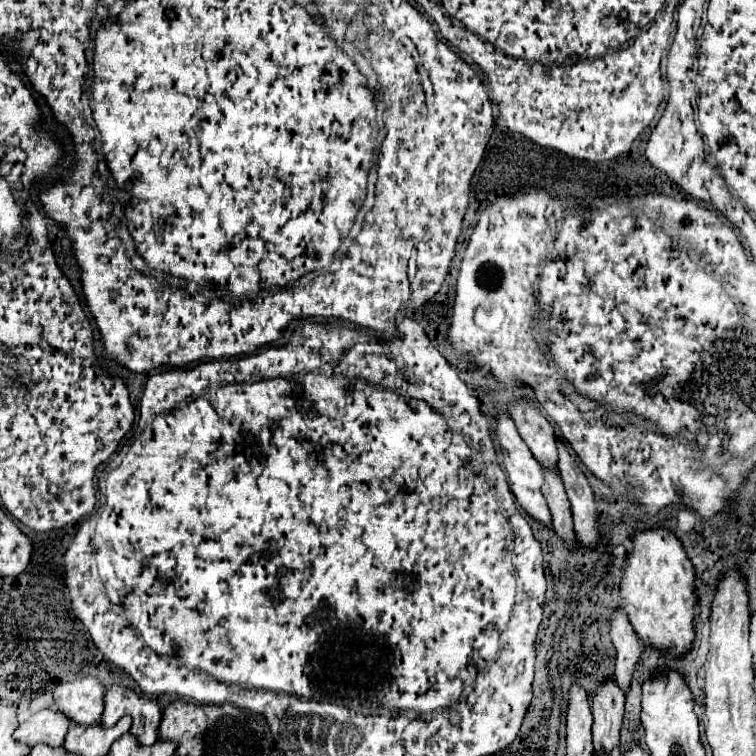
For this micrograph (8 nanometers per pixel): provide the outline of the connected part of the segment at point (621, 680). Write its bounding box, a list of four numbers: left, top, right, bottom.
[609,609,641,691]

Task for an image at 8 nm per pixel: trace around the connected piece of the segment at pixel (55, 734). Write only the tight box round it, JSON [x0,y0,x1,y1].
[13,709,69,747]

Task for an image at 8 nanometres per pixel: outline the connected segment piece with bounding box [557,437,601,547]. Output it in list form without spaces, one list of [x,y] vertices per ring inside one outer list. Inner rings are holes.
[[[557,437],[557,453],[559,453],[557,469],[559,469],[561,481],[565,485],[567,497],[571,501],[577,539],[585,547],[595,547],[601,533],[599,533],[599,527],[597,527],[599,511],[597,511],[597,507],[593,503],[593,491],[591,491],[591,487],[587,483],[587,477],[581,473],[577,461],[569,453],[569,447],[559,437]]]

